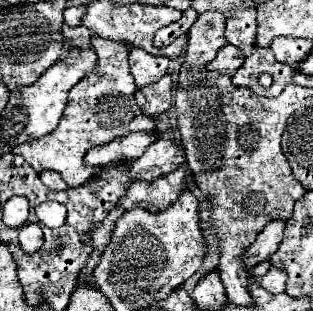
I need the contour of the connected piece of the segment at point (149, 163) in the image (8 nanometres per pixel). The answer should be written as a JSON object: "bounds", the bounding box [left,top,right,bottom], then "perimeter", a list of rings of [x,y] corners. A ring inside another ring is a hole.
{"bounds":[132,137,184,181],"perimeter":[[[160,137],[156,143],[152,143],[152,147],[148,147],[142,157],[132,161],[132,175],[150,181],[178,169],[184,161],[184,149],[180,143]]]}

